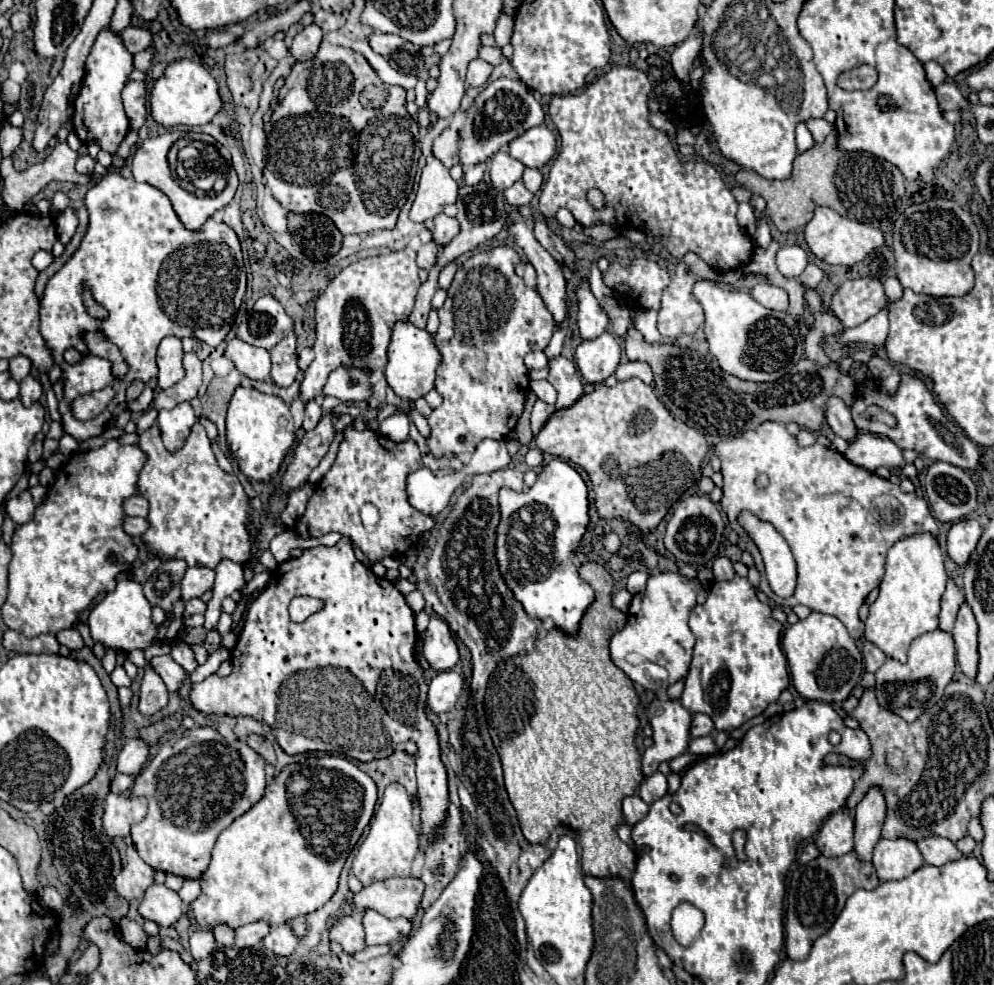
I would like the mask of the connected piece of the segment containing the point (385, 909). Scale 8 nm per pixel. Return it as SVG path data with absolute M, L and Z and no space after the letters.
M394 877L380 883L372 883L354 895L352 903L358 909L376 909L384 917L412 919L424 893L424 883L412 877Z

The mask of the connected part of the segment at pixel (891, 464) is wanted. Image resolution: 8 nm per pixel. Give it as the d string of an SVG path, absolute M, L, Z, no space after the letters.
M858 431L858 435L850 441L850 447L844 457L850 463L868 471L876 471L878 467L902 469L906 465L902 449L892 439L864 431Z

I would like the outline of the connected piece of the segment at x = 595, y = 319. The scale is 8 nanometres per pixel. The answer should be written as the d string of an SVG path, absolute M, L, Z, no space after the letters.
M582 279L578 283L574 293L578 297L578 329L580 329L580 335L582 335L582 339L594 339L596 335L600 335L600 331L606 329L610 319L608 319L606 311L600 307L600 303L596 301L596 297L592 295L586 279Z

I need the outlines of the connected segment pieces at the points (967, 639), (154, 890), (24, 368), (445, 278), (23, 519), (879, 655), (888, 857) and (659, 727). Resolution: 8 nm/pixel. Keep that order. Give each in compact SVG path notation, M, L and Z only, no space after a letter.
M968 603L960 605L960 611L956 615L956 623L952 629L952 637L956 643L960 669L964 671L966 677L974 679L976 667L978 667L978 627Z
M150 885L140 899L138 913L160 927L170 927L182 917L182 901L176 891L166 885Z
M18 355L16 359L10 361L10 369L8 369L8 373L10 373L10 377L12 377L16 383L20 383L24 377L28 377L30 371L32 371L32 365L30 365L28 359L24 359L22 355Z
M458 261L450 263L448 267L444 267L444 271L440 273L440 279L438 279L440 287L450 287L450 283L452 283L452 279L454 279L454 273L456 273L456 269L458 269L458 267L460 267L460 263L458 263Z
M22 491L18 497L12 497L6 505L6 511L14 523L18 523L18 525L28 523L34 515L34 501L32 501L30 491Z
M862 641L862 655L864 655L864 665L866 665L866 671L870 671L870 673L876 673L882 665L884 665L884 661L886 661L886 655L876 647L876 645L872 645L872 643L868 643L868 641Z
M880 839L874 847L872 865L880 881L890 881L908 877L924 865L924 859L910 839Z
M658 699L648 705L646 715L650 727L654 729L654 745L646 749L642 757L642 773L644 777L650 777L658 771L662 761L672 761L674 757L686 753L692 713L678 699Z

